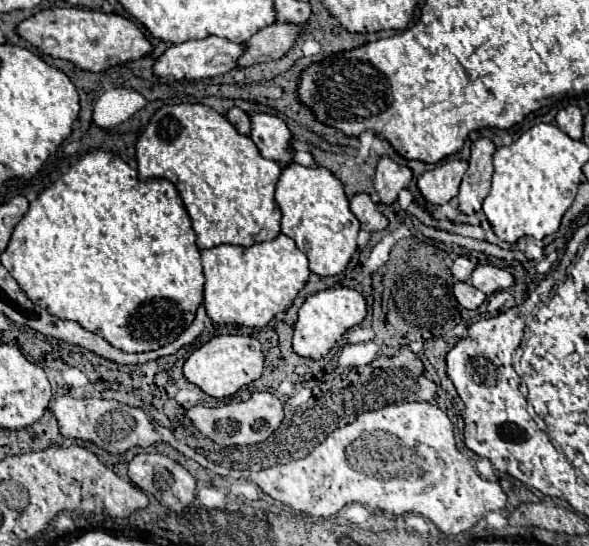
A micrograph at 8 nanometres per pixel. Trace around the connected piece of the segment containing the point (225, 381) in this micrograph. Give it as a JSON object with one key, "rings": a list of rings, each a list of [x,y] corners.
{"rings":[[[221,335],[221,337],[213,337],[209,343],[199,347],[185,361],[183,377],[189,383],[197,385],[209,397],[223,399],[235,395],[241,387],[259,379],[263,373],[263,361],[265,357],[261,351],[261,343],[257,339],[243,337],[243,335]]]}

